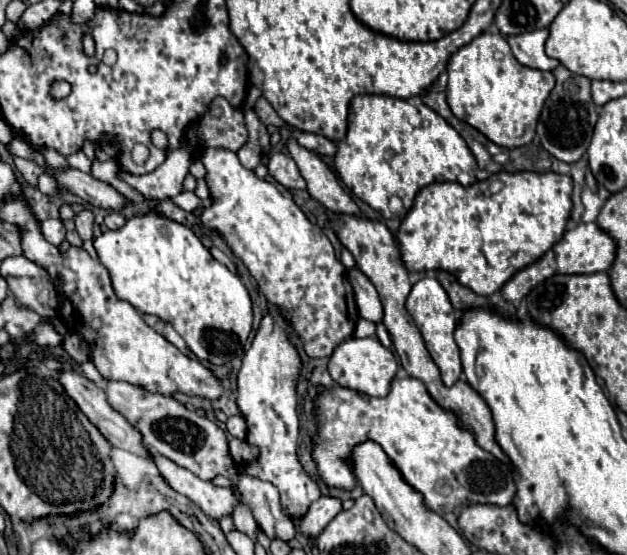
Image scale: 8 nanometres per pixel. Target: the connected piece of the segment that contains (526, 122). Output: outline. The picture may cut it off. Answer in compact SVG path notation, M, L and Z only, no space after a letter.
M485 31L485 33L477 35L465 47L455 51L447 63L447 75L449 75L449 83L447 83L445 95L447 95L447 103L453 111L453 115L457 119L469 123L477 131L481 131L489 141L493 141L501 147L507 147L507 149L523 147L523 145L531 143L531 139L535 137L535 125L537 125L539 113L543 109L543 103L555 85L555 77L551 73L543 73L539 69L529 69L529 67L521 65L513 57L507 39L503 35L497 35L497 31Z

